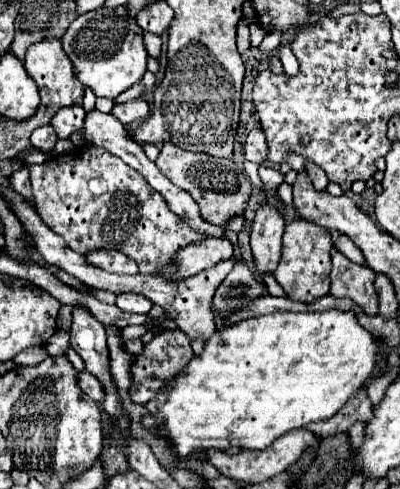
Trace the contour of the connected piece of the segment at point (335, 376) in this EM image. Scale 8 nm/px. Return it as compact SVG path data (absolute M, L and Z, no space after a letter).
M330 309L330 311L322 311L322 313L288 313L288 311L282 311L282 313L270 313L270 315L260 315L260 317L250 317L246 321L240 321L240 323L234 323L230 327L224 327L220 331L216 331L204 345L204 351L202 355L194 355L192 361L188 363L188 367L172 381L172 385L168 385L166 389L160 391L160 395L156 395L152 401L146 403L146 409L148 409L148 417L144 417L144 425L146 427L152 427L152 425L160 425L164 421L164 429L160 435L168 437L172 441L172 445L176 447L176 453L180 457L186 457L194 451L208 451L208 449L228 449L228 447L238 447L238 449L266 449L270 447L280 435L284 435L286 431L290 429L296 429L296 427L306 427L308 423L314 423L314 421L320 421L320 419L328 419L332 415L338 413L340 407L346 405L346 401L356 395L364 385L366 381L372 377L374 373L374 367L376 367L376 359L378 359L378 349L382 347L384 343L374 337L368 329L364 329L360 323L358 323L358 315L356 311L340 311L340 309Z

